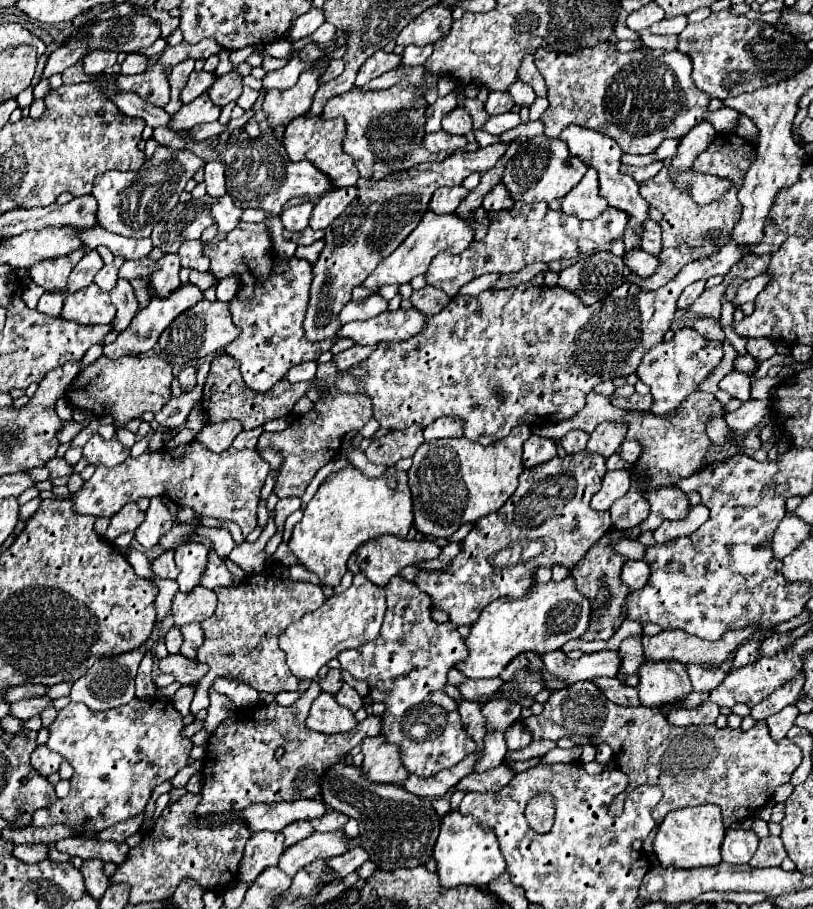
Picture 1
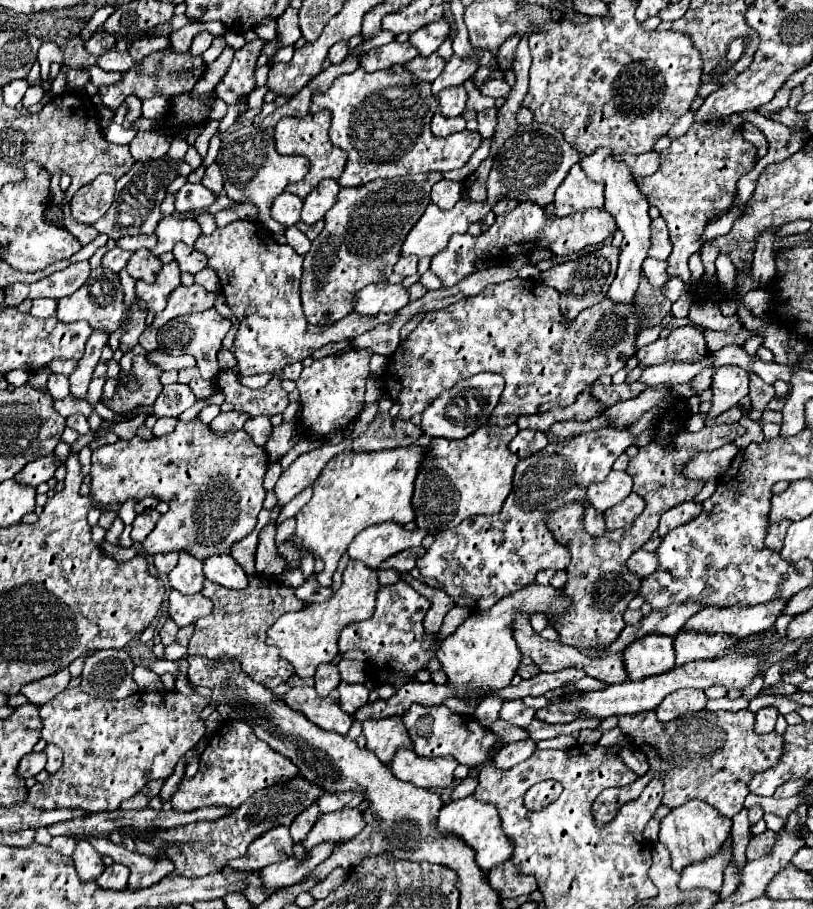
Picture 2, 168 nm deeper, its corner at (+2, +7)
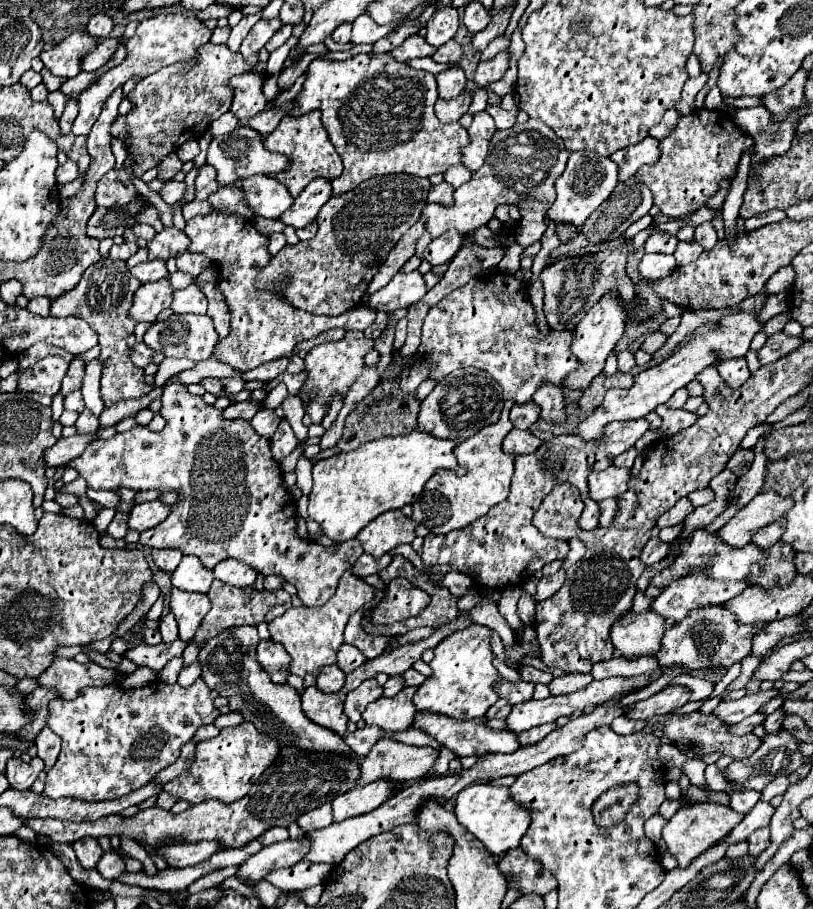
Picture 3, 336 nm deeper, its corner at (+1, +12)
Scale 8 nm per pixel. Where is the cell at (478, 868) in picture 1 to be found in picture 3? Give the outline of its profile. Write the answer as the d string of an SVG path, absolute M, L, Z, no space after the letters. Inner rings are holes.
M475 783L465 787L455 801L455 815L461 825L465 825L485 847L493 857L499 857L507 853L509 849L519 847L521 837L525 835L529 827L529 811L519 805L507 787L495 787L489 783Z

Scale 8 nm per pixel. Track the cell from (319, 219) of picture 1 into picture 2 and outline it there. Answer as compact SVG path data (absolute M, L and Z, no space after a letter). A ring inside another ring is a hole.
M322 180L306 198L304 198L304 208L302 208L302 220L306 224L314 224L324 218L324 214L336 204L340 184L336 180Z

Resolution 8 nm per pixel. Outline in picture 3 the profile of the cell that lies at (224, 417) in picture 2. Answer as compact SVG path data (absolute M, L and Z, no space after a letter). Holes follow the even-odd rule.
M247 399L247 401L233 401L225 411L223 411L223 417L225 419L245 419L245 421L251 421L251 417L259 411L259 403L253 401L253 399Z

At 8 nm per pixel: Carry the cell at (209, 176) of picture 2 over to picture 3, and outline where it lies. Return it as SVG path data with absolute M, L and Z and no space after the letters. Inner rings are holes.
M209 165L199 167L199 175L195 179L195 197L197 199L207 199L211 193L215 193L219 189L219 183L215 177L217 177L217 173L213 167L209 167Z

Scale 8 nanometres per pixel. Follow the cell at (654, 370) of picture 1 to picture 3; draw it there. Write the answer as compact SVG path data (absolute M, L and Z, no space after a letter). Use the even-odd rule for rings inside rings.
M655 331L655 333L649 333L649 335L647 335L647 339L643 341L641 349L643 349L643 351L647 351L647 353L655 353L659 347L663 347L663 343L665 343L665 341L667 341L667 337L665 337L663 333Z

